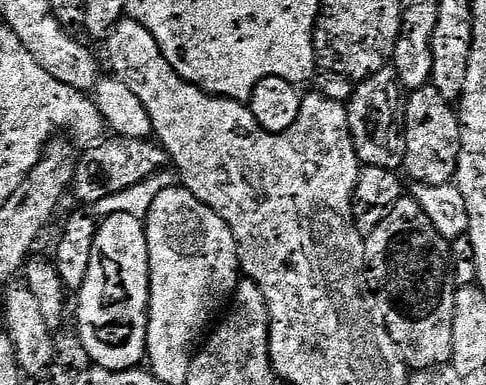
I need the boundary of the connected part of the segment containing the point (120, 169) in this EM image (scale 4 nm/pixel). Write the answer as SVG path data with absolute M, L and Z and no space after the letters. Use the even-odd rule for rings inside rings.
M119 135L109 138L109 141L101 140L91 146L76 163L74 189L76 185L76 193L84 201L100 201L103 197L124 193L150 180L164 164L169 164L170 158L164 146L155 140Z

